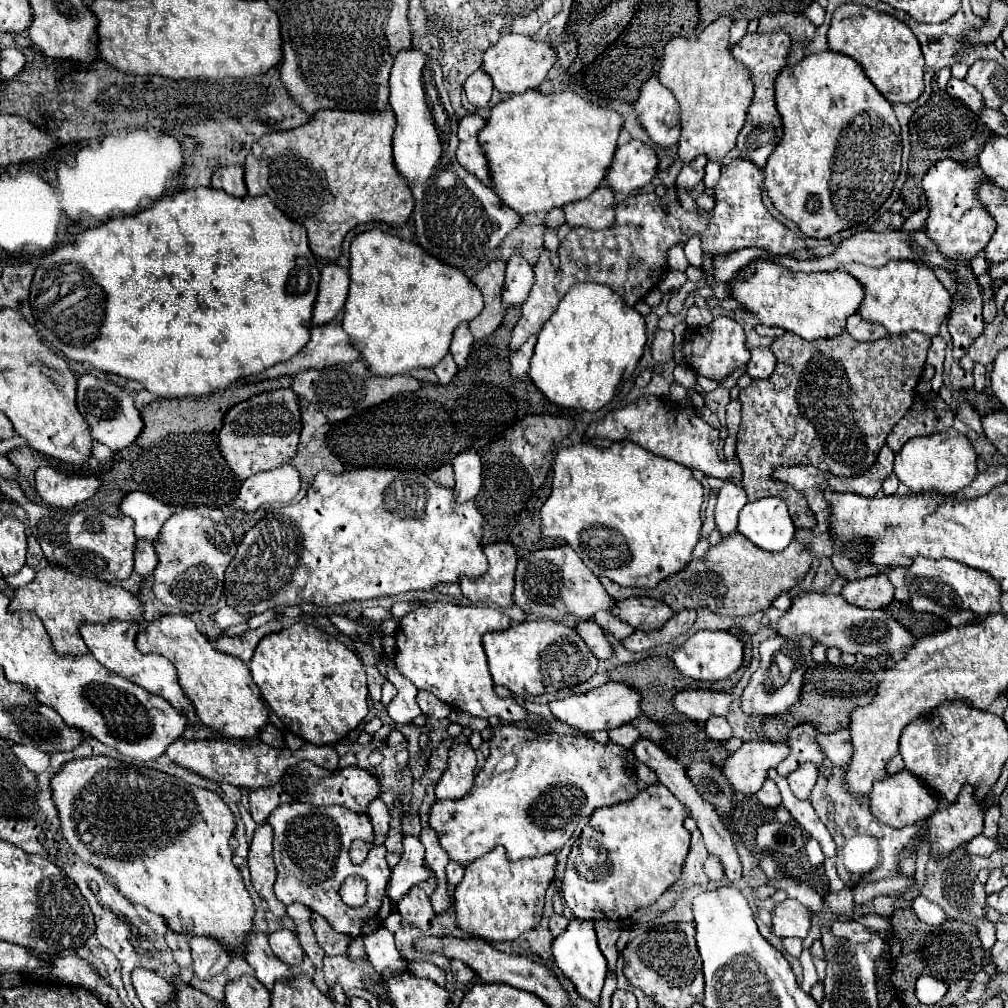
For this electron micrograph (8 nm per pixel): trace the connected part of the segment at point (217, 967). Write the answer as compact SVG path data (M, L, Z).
M194 935L190 939L190 947L194 959L194 973L200 979L210 979L212 975L224 971L230 963L230 951L214 937Z

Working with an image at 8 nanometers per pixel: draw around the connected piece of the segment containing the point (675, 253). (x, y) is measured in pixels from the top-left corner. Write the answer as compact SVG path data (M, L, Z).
M672 247L672 251L668 251L668 257L670 257L670 271L686 271L688 259L682 247Z

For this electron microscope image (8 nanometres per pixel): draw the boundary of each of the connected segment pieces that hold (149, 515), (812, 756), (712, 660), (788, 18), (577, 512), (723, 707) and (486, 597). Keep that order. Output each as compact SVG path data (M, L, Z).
M132 491L130 495L126 495L120 505L120 511L122 515L134 519L136 537L152 543L158 539L164 521L172 515L172 509L168 505L142 491Z
M804 723L804 725L798 725L796 729L792 729L788 743L792 743L792 751L790 751L790 755L776 767L776 771L778 771L782 777L786 777L786 775L792 773L794 769L798 769L802 763L822 765L822 761L824 761L824 751L820 749L818 731L816 731L816 727L812 727L812 723Z
M696 631L692 637L688 637L680 647L672 649L670 659L676 663L676 669L692 679L700 681L718 681L732 675L744 661L744 643L738 635L732 635L728 631Z
M778 11L774 15L764 15L764 19L760 19L758 29L764 33L782 29L782 31L788 31L788 35L792 35L792 51L788 57L790 65L804 59L806 55L804 49L816 33L816 25L810 23L804 13L784 13L784 11Z
M618 441L608 449L596 449L590 443L578 443L566 449L560 449L558 455L554 457L554 479L552 479L552 493L546 499L546 503L540 509L540 519L542 519L542 535L546 537L560 537L564 539L578 555L580 559L590 567L592 573L596 573L598 577L604 575L608 579L612 579L614 583L622 585L622 587L656 587L658 583L662 583L666 577L682 571L686 567L686 563L692 559L692 549L694 545L700 541L700 529L702 529L702 519L700 519L700 505L702 505L702 485L694 479L692 471L676 461L658 457L646 449L642 449L636 443L630 441Z
M700 689L700 691L682 691L676 693L674 707L688 715L692 721L708 721L710 717L722 715L726 717L728 709L732 705L732 695L724 691L710 691L710 689Z
M498 541L484 547L488 557L488 571L478 577L470 579L460 575L460 589L464 597L472 603L494 603L498 607L510 607L512 591L514 591L514 571L516 571L516 551L510 543Z

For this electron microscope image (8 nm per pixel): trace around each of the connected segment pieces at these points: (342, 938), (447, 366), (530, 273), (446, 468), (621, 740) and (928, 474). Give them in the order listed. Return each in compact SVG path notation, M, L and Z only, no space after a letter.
M312 913L312 927L316 931L316 939L320 943L320 947L326 951L326 955L336 957L342 955L344 949L348 949L348 945L352 943L352 937L336 933L320 915Z
M448 353L448 355L434 367L434 373L436 373L440 385L450 383L450 381L454 379L454 375L458 373L458 367L456 367L456 363L454 363L454 359L452 359L450 353Z
M512 255L508 259L506 267L506 281L504 281L504 293L502 299L508 305L520 305L534 283L534 267L522 257L522 255Z
M450 463L448 465L442 465L440 469L436 469L430 477L432 477L432 481L438 481L440 485L444 485L448 489L454 487L454 471L452 471L452 465Z
M628 723L628 725L624 725L624 727L618 727L618 729L610 729L608 731L608 737L614 741L614 743L618 743L618 745L624 745L624 747L632 747L632 743L640 737L640 731L632 725L632 723Z
M948 429L942 433L910 439L896 453L894 473L910 491L944 491L944 495L948 495L958 493L974 481L974 477L978 475L976 459L978 455L968 437L958 433L956 429Z

